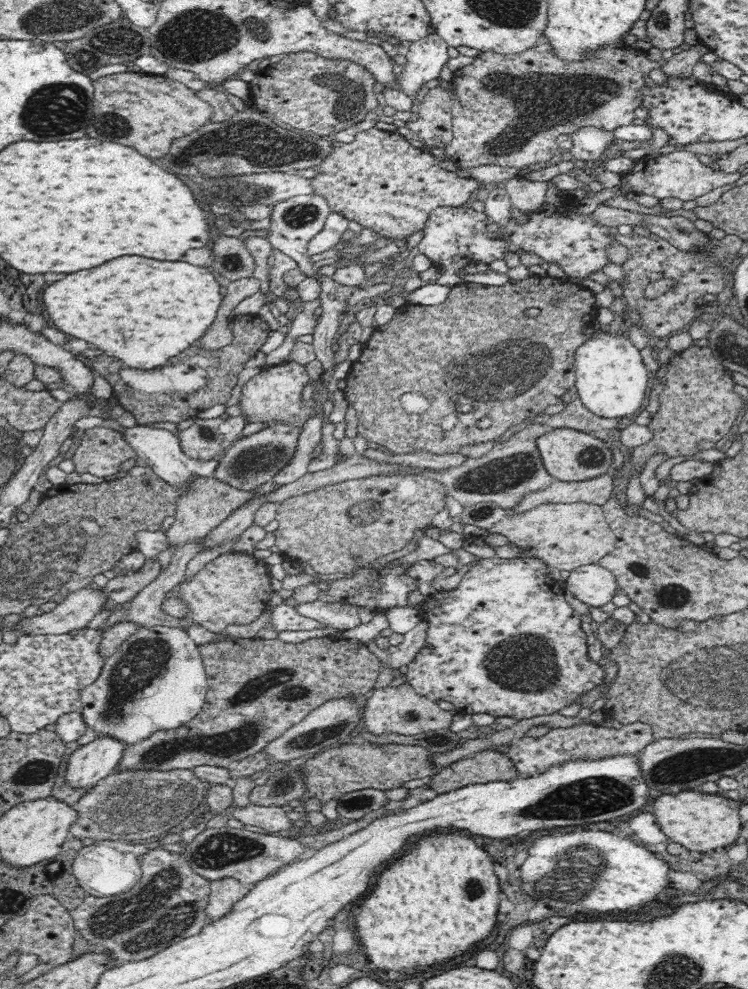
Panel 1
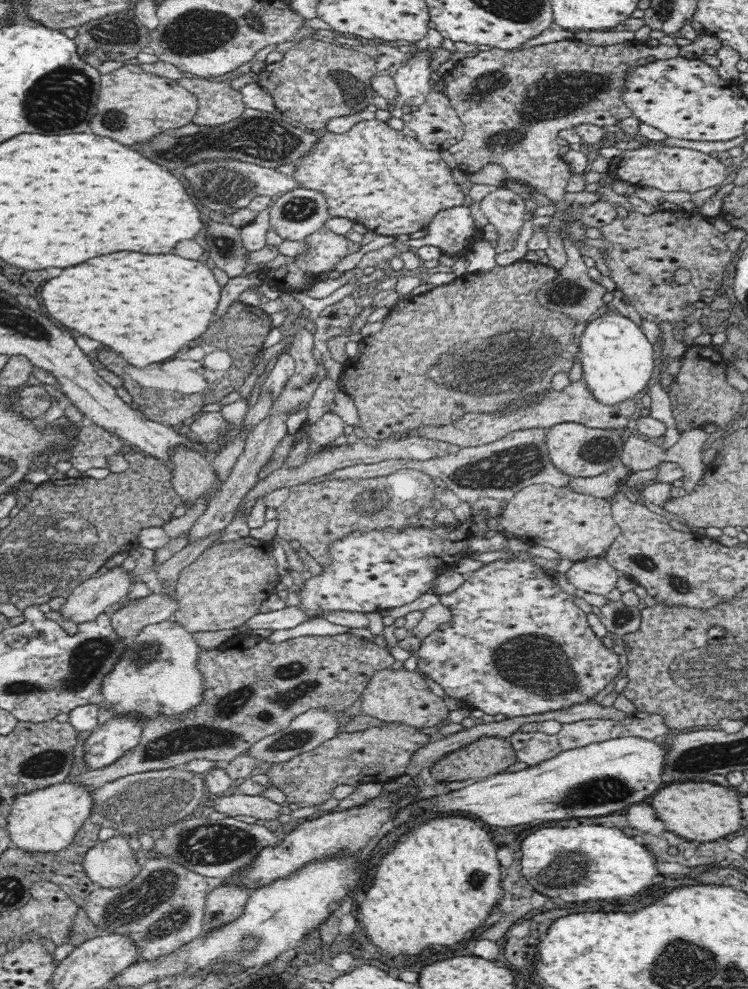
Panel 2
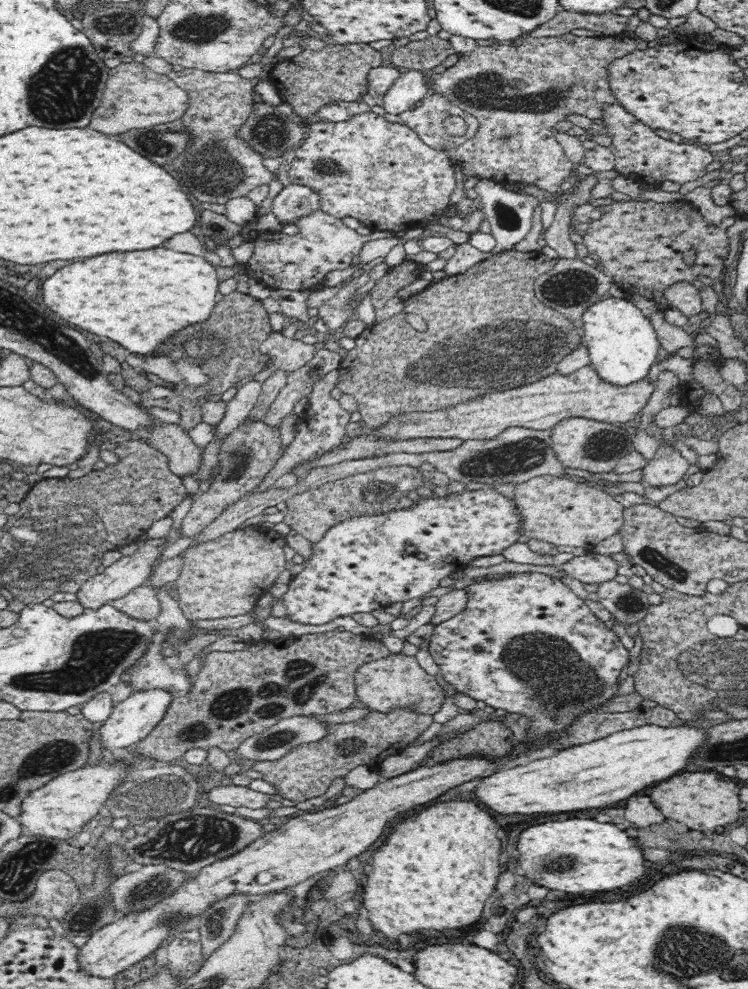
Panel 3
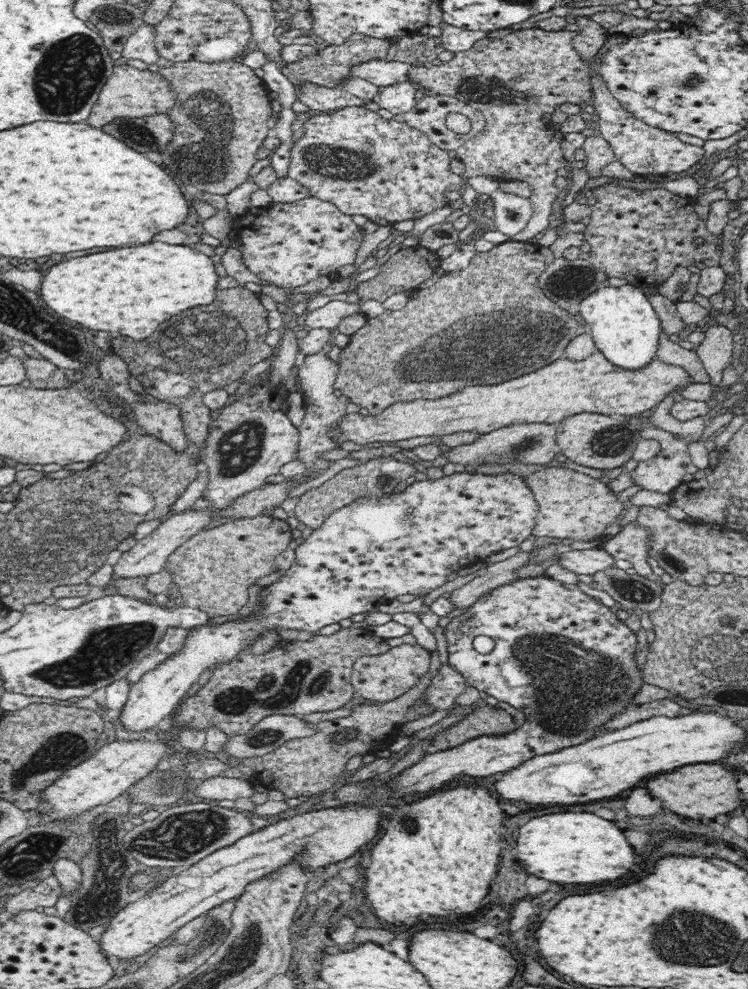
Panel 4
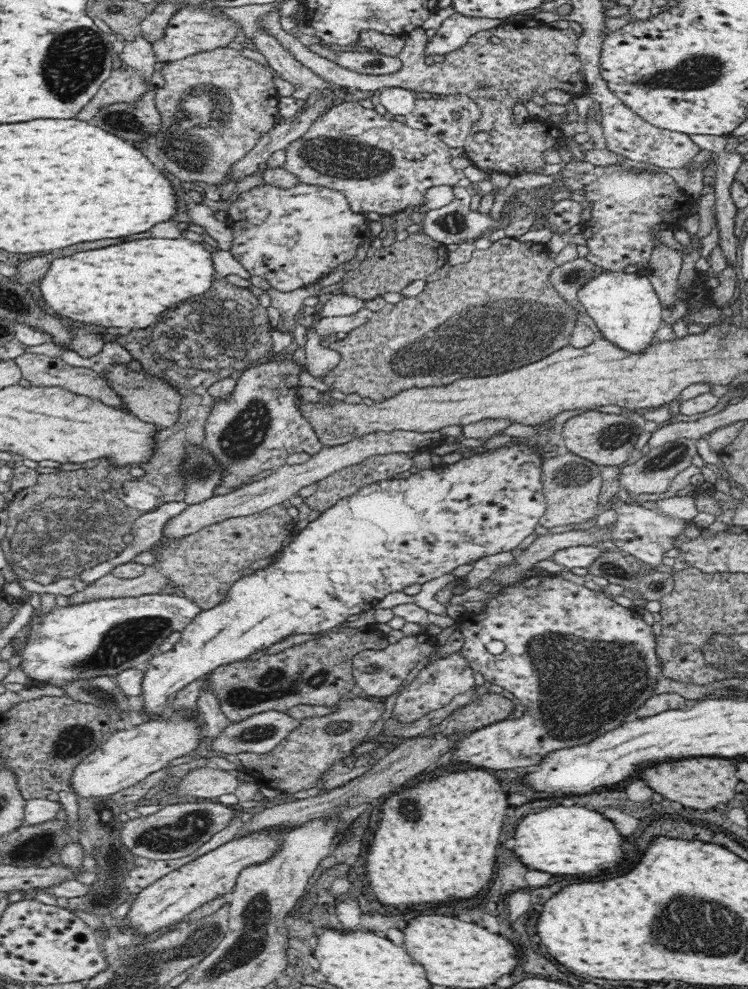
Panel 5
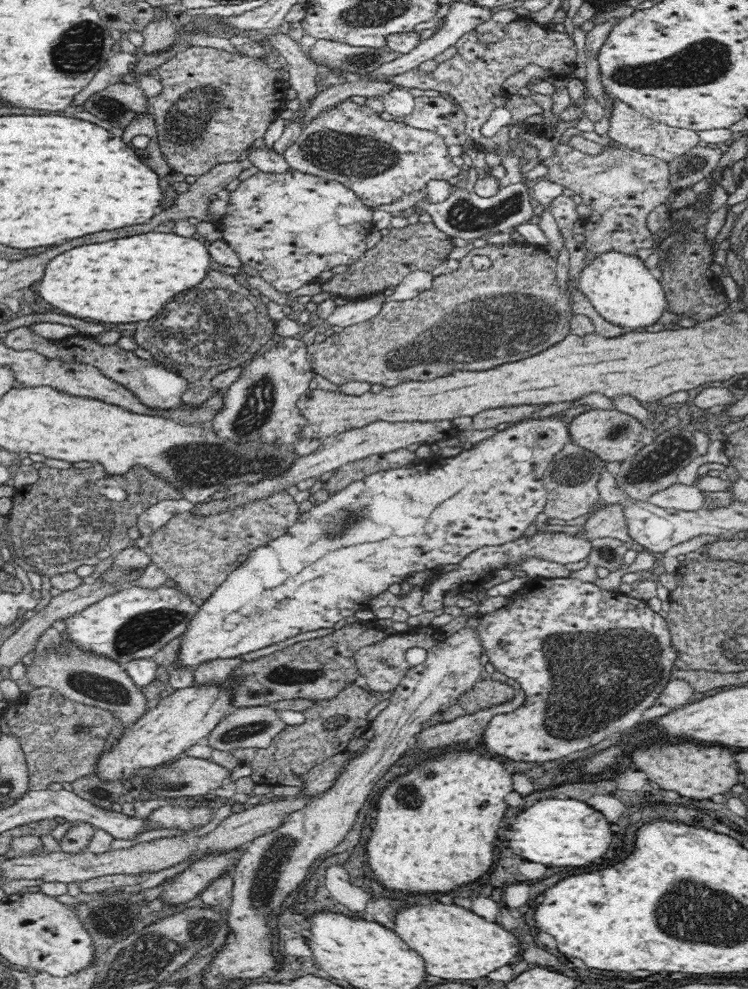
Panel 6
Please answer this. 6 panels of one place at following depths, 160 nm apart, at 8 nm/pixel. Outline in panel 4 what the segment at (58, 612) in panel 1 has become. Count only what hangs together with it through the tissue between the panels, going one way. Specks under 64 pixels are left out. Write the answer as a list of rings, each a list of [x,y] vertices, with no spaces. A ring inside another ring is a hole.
[[[190,509],[184,510],[182,513],[176,513],[170,519],[160,523],[156,530],[153,530],[146,538],[136,541],[136,544],[130,550],[121,554],[118,562],[111,566],[112,578],[110,580],[138,577],[148,579],[150,575],[160,572],[165,568],[168,556],[180,545],[200,532],[212,519],[212,515],[208,511],[198,512]]]

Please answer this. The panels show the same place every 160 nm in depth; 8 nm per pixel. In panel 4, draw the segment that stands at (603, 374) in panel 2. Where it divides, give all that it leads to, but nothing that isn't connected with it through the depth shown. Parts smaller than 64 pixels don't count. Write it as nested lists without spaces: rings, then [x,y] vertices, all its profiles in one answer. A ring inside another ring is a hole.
[[[607,284],[582,300],[579,313],[584,318],[588,332],[594,339],[594,345],[610,365],[621,370],[636,372],[651,365],[656,358],[661,324],[649,299],[630,284],[614,288]]]

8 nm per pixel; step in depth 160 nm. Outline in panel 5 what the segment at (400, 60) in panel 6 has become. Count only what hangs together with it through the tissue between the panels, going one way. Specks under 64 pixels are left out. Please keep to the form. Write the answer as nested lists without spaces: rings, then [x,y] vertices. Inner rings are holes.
[[[452,14],[437,29],[436,34],[429,38],[425,46],[425,56],[429,59],[432,54],[446,55],[464,46],[473,34],[499,27],[501,24],[501,20],[467,18],[462,14]]]

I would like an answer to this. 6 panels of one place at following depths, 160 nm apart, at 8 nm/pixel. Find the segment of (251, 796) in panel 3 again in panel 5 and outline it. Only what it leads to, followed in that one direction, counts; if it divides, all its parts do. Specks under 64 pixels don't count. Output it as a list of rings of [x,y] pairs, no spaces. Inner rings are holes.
[[[207,766],[192,770],[181,779],[175,795],[188,794],[216,801],[222,794],[234,793],[240,784],[235,772]]]

